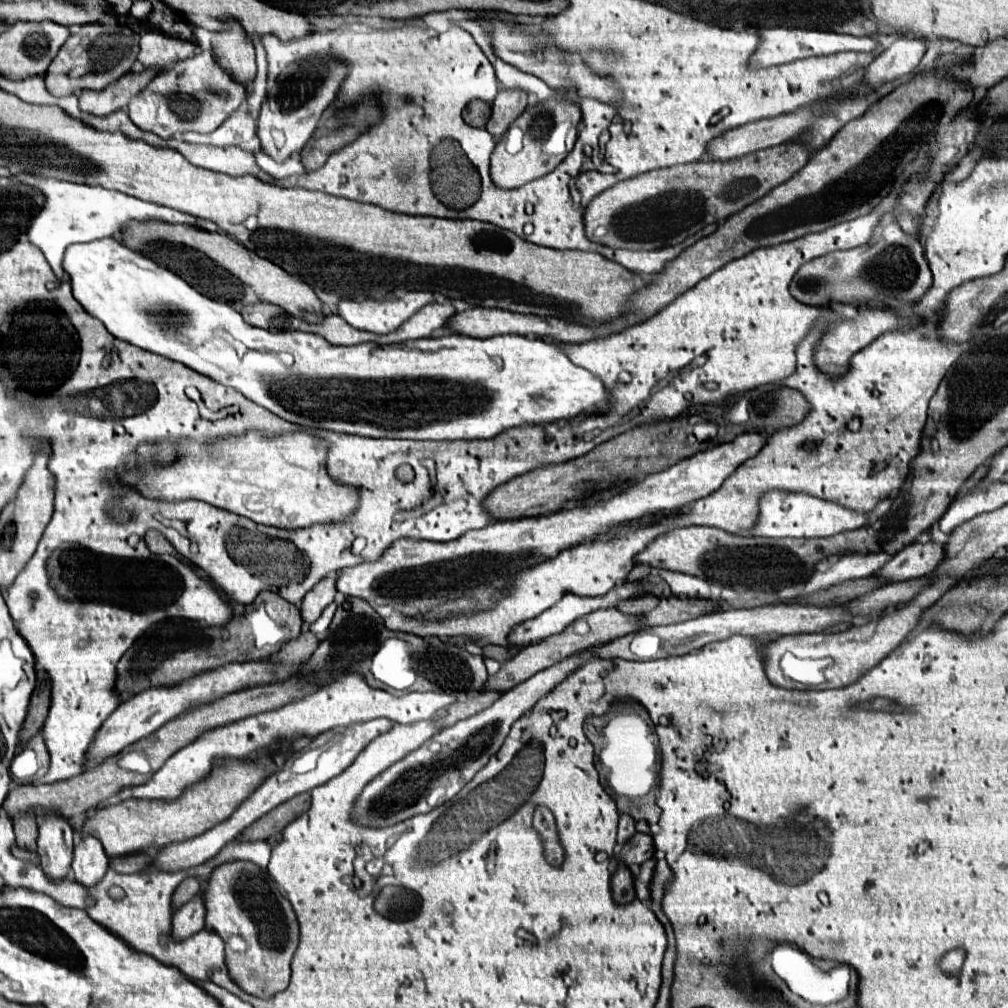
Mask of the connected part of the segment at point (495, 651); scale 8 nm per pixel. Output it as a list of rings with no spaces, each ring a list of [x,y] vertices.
[[[488,644],[488,646],[484,646],[484,656],[494,658],[494,660],[510,660],[514,654],[512,654],[510,650],[502,648],[502,646],[492,646],[492,644]]]

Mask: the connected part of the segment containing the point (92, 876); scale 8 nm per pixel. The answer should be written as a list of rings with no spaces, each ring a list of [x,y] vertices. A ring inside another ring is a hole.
[[[86,836],[80,840],[80,844],[74,846],[74,862],[72,862],[72,874],[74,880],[86,888],[96,886],[108,870],[108,856],[104,854],[102,844]]]

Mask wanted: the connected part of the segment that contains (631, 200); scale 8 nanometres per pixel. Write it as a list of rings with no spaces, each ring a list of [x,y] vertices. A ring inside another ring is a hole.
[[[788,142],[728,162],[698,160],[672,168],[658,168],[636,178],[622,180],[592,198],[590,206],[586,206],[586,236],[592,242],[610,248],[658,250],[676,246],[700,232],[704,226],[726,220],[728,216],[740,212],[744,206],[768,194],[778,184],[784,184],[808,162],[808,158],[810,150],[806,150],[800,142]],[[600,226],[610,228],[608,240],[594,238],[594,230]],[[616,240],[620,240],[620,244],[616,244]]]

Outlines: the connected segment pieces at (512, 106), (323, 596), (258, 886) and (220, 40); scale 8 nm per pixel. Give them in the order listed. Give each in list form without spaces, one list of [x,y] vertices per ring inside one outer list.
[[[500,88],[498,96],[492,102],[492,116],[490,122],[486,122],[486,130],[494,138],[502,138],[504,132],[510,128],[510,124],[526,110],[526,106],[528,98],[524,96],[524,92]]]
[[[328,576],[322,582],[318,582],[304,598],[302,598],[302,606],[300,606],[300,614],[302,614],[302,622],[312,624],[314,620],[320,618],[322,610],[334,600],[336,596],[336,578]]]
[[[224,862],[212,870],[202,890],[202,900],[206,902],[204,930],[218,934],[224,942],[228,942],[230,936],[240,936],[246,942],[244,952],[226,948],[226,964],[238,986],[260,998],[270,998],[284,990],[290,980],[290,960],[298,948],[298,920],[276,882],[252,862]]]
[[[228,22],[224,32],[216,32],[212,36],[212,52],[216,62],[240,84],[246,86],[246,90],[252,88],[254,76],[256,76],[256,62],[254,62],[254,46],[252,40],[248,38],[248,34],[242,30],[242,26],[238,22]]]

